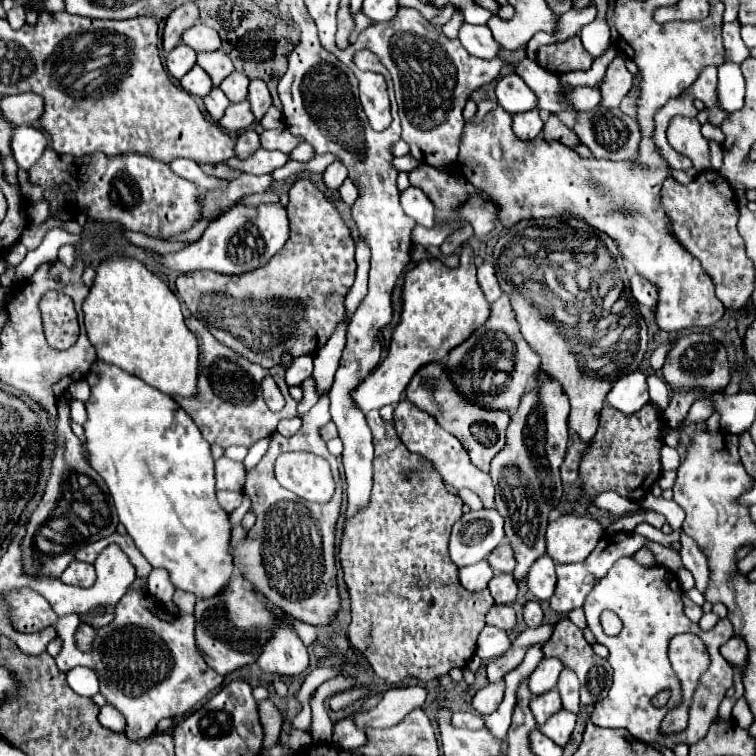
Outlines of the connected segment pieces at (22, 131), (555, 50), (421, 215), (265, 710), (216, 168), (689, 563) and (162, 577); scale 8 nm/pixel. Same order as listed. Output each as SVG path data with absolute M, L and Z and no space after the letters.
M21 125L21 127L15 127L13 131L11 149L13 149L17 165L23 169L31 169L39 161L47 145L49 145L47 135L37 127Z
M567 41L565 47L541 47L537 53L537 61L543 69L551 73L569 73L569 71L587 71L593 63L593 57L583 49L581 41Z
M407 187L401 193L401 205L409 217L413 217L423 227L435 225L435 207L431 199L419 187Z
M267 699L267 701L259 701L259 711L261 711L261 721L263 721L263 745L277 745L279 735L281 735L281 725L283 725L279 709Z
M199 163L199 167L207 175L215 175L215 177L221 177L221 179L235 179L235 177L241 175L241 171L235 171L229 165L207 165L207 163Z
M681 533L681 549L679 549L679 555L681 555L681 561L683 565L693 573L695 577L695 583L697 583L697 589L703 593L707 589L707 583L709 583L709 565L707 565L707 557L701 553L701 549L697 547L697 543Z
M153 569L151 571L147 587L149 587L149 593L161 603L169 603L173 593L175 593L175 587L169 583L169 575L163 569Z

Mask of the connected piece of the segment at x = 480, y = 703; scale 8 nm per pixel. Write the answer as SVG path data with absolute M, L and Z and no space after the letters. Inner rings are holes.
M503 679L479 689L477 695L473 697L473 709L479 711L481 715L493 713L499 707L499 703L503 701L503 693L505 693L505 681Z

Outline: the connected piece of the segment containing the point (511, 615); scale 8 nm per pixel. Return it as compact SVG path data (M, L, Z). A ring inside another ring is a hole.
M493 605L487 613L487 623L495 625L499 629L513 629L515 627L515 609L513 605Z

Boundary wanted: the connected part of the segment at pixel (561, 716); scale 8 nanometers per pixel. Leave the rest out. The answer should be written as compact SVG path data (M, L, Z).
M565 709L555 713L555 717L549 717L549 721L539 727L539 731L543 731L551 741L555 741L561 747L565 747L573 729L575 729L575 713L567 713Z

